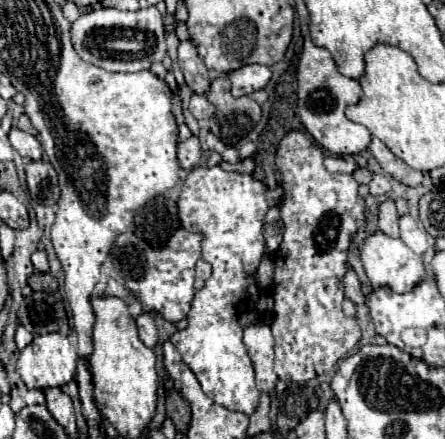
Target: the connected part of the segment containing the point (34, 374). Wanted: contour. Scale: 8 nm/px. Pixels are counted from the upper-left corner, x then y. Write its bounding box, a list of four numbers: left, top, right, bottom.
[16,333,78,389]

